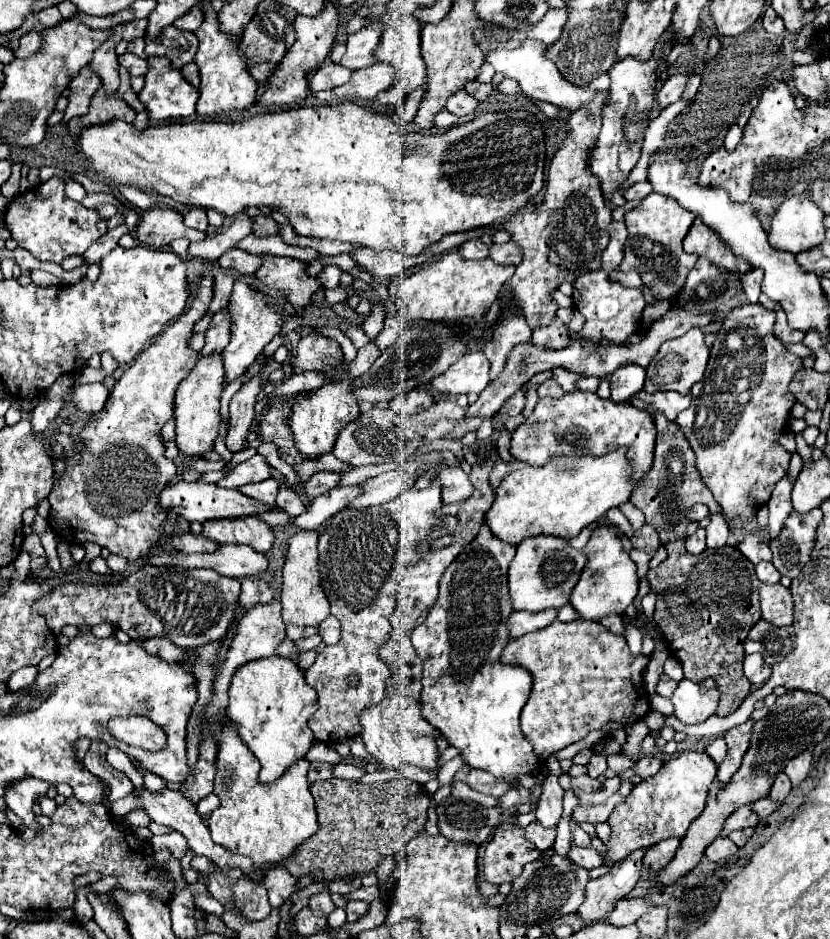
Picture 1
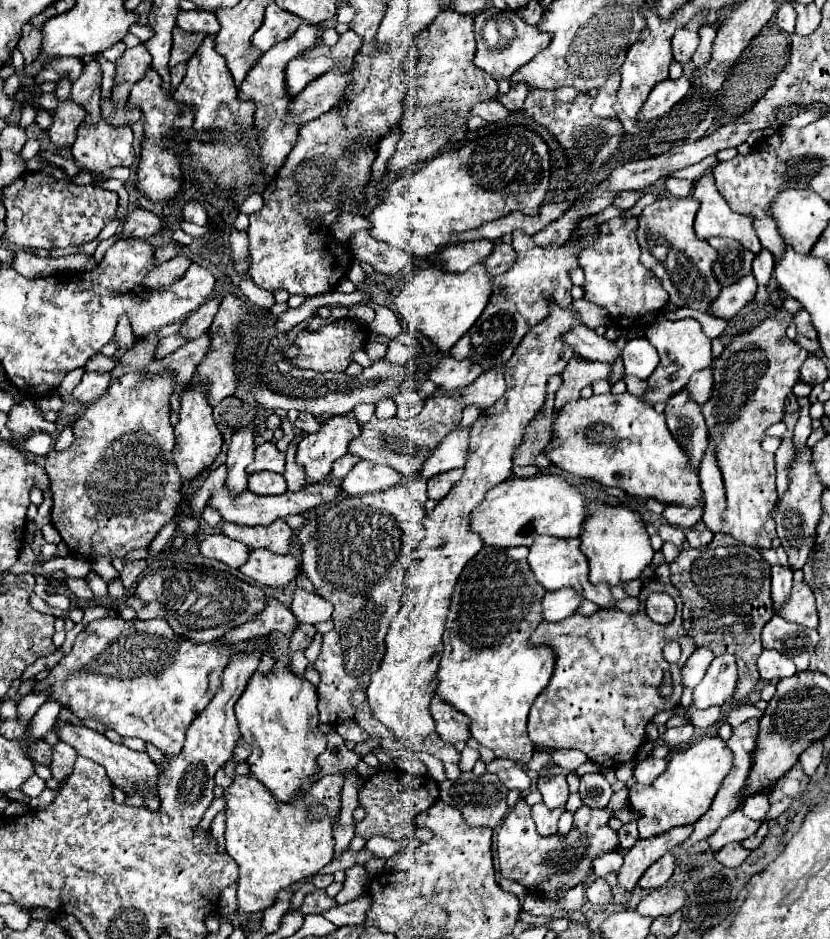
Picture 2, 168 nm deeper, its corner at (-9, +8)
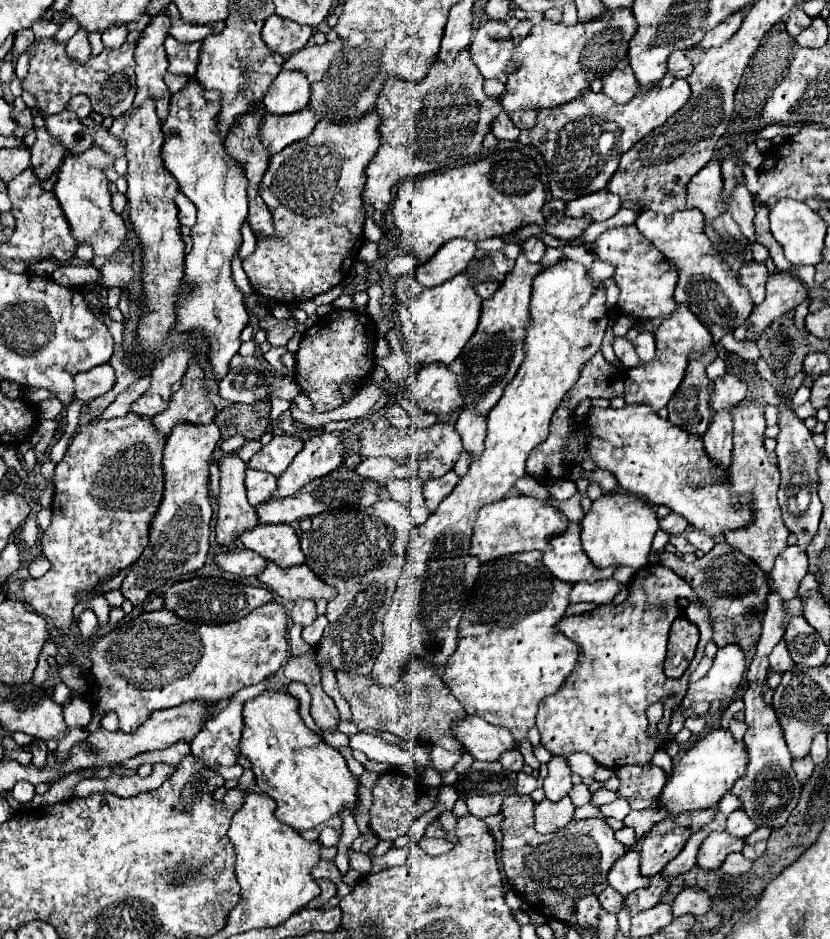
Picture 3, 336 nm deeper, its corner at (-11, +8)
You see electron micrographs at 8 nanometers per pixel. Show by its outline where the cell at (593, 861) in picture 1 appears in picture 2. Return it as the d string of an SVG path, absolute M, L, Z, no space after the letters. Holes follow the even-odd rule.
M604 853L594 859L594 873L598 877L606 877L610 873L618 873L622 867L622 855L616 853Z

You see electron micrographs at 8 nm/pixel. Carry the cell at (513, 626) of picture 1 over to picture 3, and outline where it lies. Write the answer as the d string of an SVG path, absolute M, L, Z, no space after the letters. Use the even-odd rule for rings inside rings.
M604 579L604 581L596 581L596 583L580 581L580 583L572 585L570 603L596 603L596 605L606 605L606 603L612 603L614 595L620 589L622 589L622 585L616 583L614 579Z

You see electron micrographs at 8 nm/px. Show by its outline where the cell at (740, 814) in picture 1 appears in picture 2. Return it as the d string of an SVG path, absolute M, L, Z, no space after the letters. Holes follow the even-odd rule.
M736 811L736 813L728 815L724 819L724 823L720 825L720 829L708 839L710 851L716 853L728 843L742 843L746 837L756 833L758 827L760 827L760 821L752 821L742 811Z

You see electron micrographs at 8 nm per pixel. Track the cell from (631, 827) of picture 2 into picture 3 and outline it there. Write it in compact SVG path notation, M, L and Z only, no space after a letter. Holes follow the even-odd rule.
M624 827L624 829L616 831L616 839L618 839L622 845L626 845L628 849L636 845L636 833L634 833L634 829L630 829L630 827Z

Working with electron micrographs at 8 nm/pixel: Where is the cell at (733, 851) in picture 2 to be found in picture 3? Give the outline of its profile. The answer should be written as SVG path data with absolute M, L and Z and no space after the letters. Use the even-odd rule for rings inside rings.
M730 853L724 863L720 865L720 871L722 873L728 873L728 875L740 875L740 873L746 873L748 869L752 867L752 861L742 857L740 853Z

